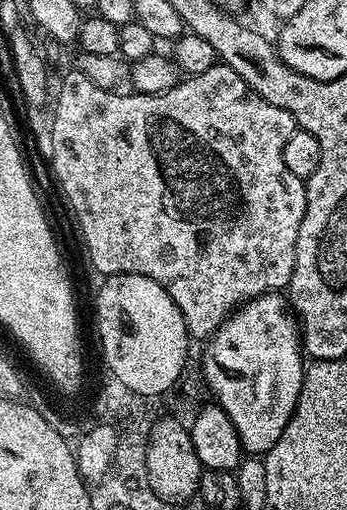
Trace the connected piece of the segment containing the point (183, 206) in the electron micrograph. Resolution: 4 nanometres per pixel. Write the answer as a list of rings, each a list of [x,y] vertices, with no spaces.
[[[216,65],[212,69],[204,69],[204,73],[193,77],[183,78],[172,89],[168,89],[164,93],[156,93],[155,95],[139,95],[137,93],[129,93],[130,95],[122,95],[123,93],[115,93],[113,91],[105,91],[100,89],[100,85],[96,85],[92,81],[88,81],[88,77],[84,77],[84,73],[80,73],[76,69],[70,69],[70,72],[62,79],[62,84],[58,87],[58,100],[53,100],[54,120],[50,123],[48,136],[52,141],[51,151],[48,154],[50,160],[50,169],[54,173],[54,179],[58,182],[58,187],[62,190],[62,195],[66,198],[66,207],[70,210],[70,215],[74,218],[74,223],[78,226],[78,231],[82,234],[82,243],[86,246],[86,255],[90,258],[90,263],[99,271],[99,276],[109,277],[112,275],[143,275],[144,277],[152,277],[152,281],[156,281],[166,290],[168,297],[172,297],[172,301],[176,301],[176,309],[180,309],[180,313],[184,317],[184,325],[186,326],[186,334],[194,341],[205,341],[214,334],[214,330],[228,318],[233,311],[246,303],[249,299],[255,299],[261,295],[269,295],[271,293],[281,292],[283,289],[289,288],[290,278],[292,277],[292,269],[296,261],[296,237],[300,237],[300,221],[304,221],[304,209],[306,208],[306,184],[300,177],[296,177],[296,173],[292,173],[292,169],[288,169],[288,165],[284,165],[284,145],[288,142],[288,137],[292,137],[292,133],[296,130],[296,124],[291,115],[284,109],[280,109],[276,105],[272,105],[268,101],[264,101],[264,97],[260,97],[248,86],[240,77],[240,73],[236,73],[231,67],[225,65]]]

